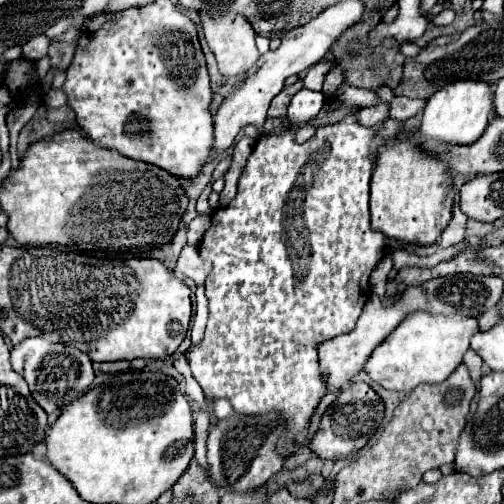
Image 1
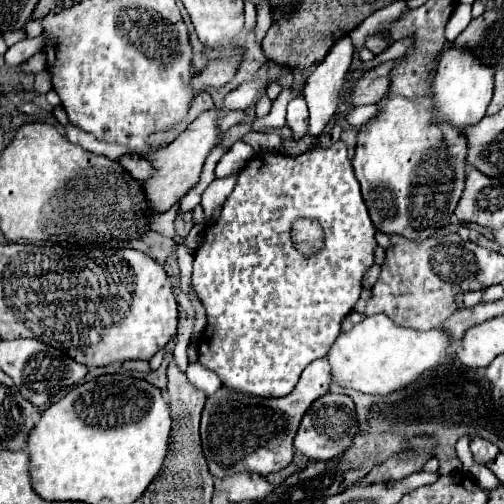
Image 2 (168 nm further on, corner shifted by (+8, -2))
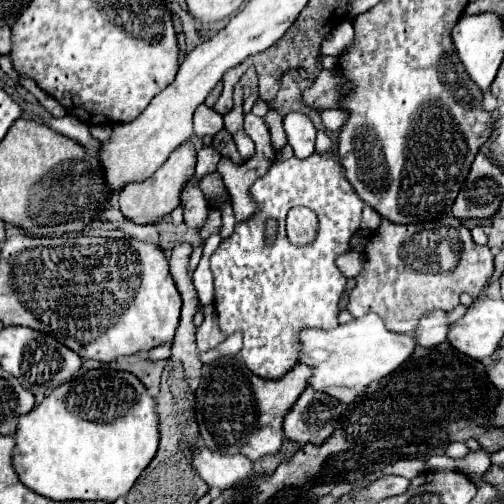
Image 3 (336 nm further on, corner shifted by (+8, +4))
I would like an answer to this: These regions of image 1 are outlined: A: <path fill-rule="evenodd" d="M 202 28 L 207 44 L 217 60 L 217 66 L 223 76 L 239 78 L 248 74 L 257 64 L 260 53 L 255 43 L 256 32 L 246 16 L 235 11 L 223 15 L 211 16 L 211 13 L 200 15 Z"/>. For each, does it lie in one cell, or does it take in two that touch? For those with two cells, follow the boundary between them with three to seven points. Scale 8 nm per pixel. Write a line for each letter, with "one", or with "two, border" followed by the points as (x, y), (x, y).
A: one

